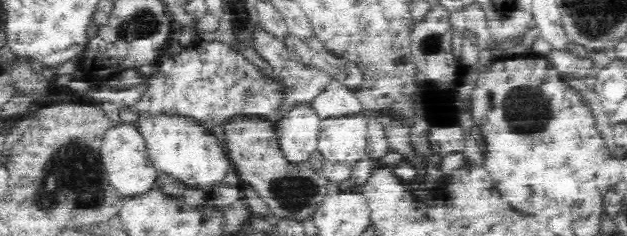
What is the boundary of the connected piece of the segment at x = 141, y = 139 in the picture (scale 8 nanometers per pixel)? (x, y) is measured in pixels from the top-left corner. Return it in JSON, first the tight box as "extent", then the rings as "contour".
{"extent":[100,114,158,198],"contour":[[[125,114],[116,120],[114,125],[106,130],[102,146],[100,153],[105,175],[108,177],[111,187],[119,195],[123,198],[135,197],[154,188],[158,171],[148,160],[145,137],[135,124],[134,119]]]}

